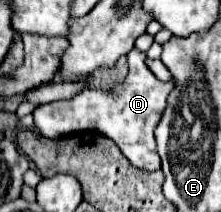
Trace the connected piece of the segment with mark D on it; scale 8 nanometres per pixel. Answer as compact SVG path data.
M136 47L127 54L127 61L128 77L114 91L84 89L72 99L52 101L36 107L32 115L40 135L54 139L70 133L80 133L80 131L98 131L110 137L134 167L144 171L160 169L160 157L156 153L156 141L154 141L154 127L162 117L166 97L172 91L172 81L168 83L158 81L144 63L146 53L138 51Z

